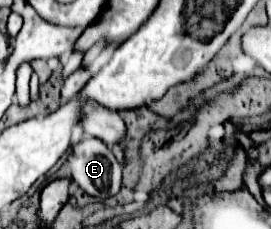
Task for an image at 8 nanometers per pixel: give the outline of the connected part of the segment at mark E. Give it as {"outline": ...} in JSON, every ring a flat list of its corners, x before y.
{"outline":[[82,137,68,155,68,165,72,169,72,177,76,185,80,185,92,197,110,197,120,191,122,179,122,165,116,161,112,149,96,137]]}

